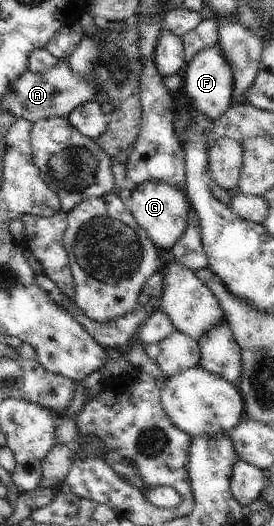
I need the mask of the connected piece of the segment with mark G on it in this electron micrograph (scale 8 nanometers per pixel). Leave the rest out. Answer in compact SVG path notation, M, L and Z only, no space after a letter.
M149 181L139 183L132 189L131 197L130 213L134 219L146 231L157 249L170 251L187 228L190 201L186 194L164 181Z

